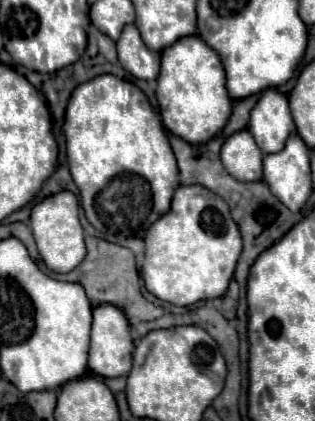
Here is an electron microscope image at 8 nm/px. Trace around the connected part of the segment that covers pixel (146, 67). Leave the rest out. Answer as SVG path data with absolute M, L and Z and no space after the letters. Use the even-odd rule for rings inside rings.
M128 24L122 30L122 36L116 42L116 46L118 46L118 60L130 76L140 80L154 80L158 76L158 54L150 52L144 46L140 32L134 24Z

